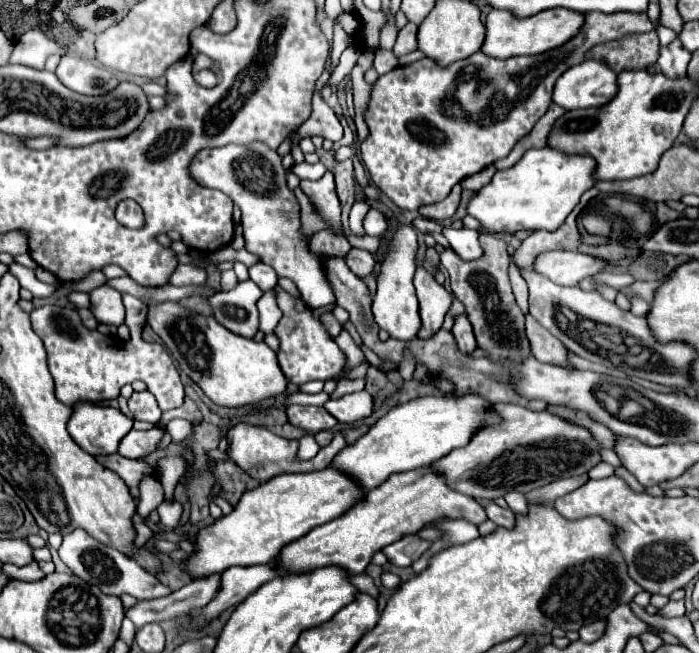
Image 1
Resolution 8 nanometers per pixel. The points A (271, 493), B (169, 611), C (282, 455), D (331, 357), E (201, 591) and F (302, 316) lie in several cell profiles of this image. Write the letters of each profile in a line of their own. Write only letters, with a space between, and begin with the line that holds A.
A
B E
C
D F

